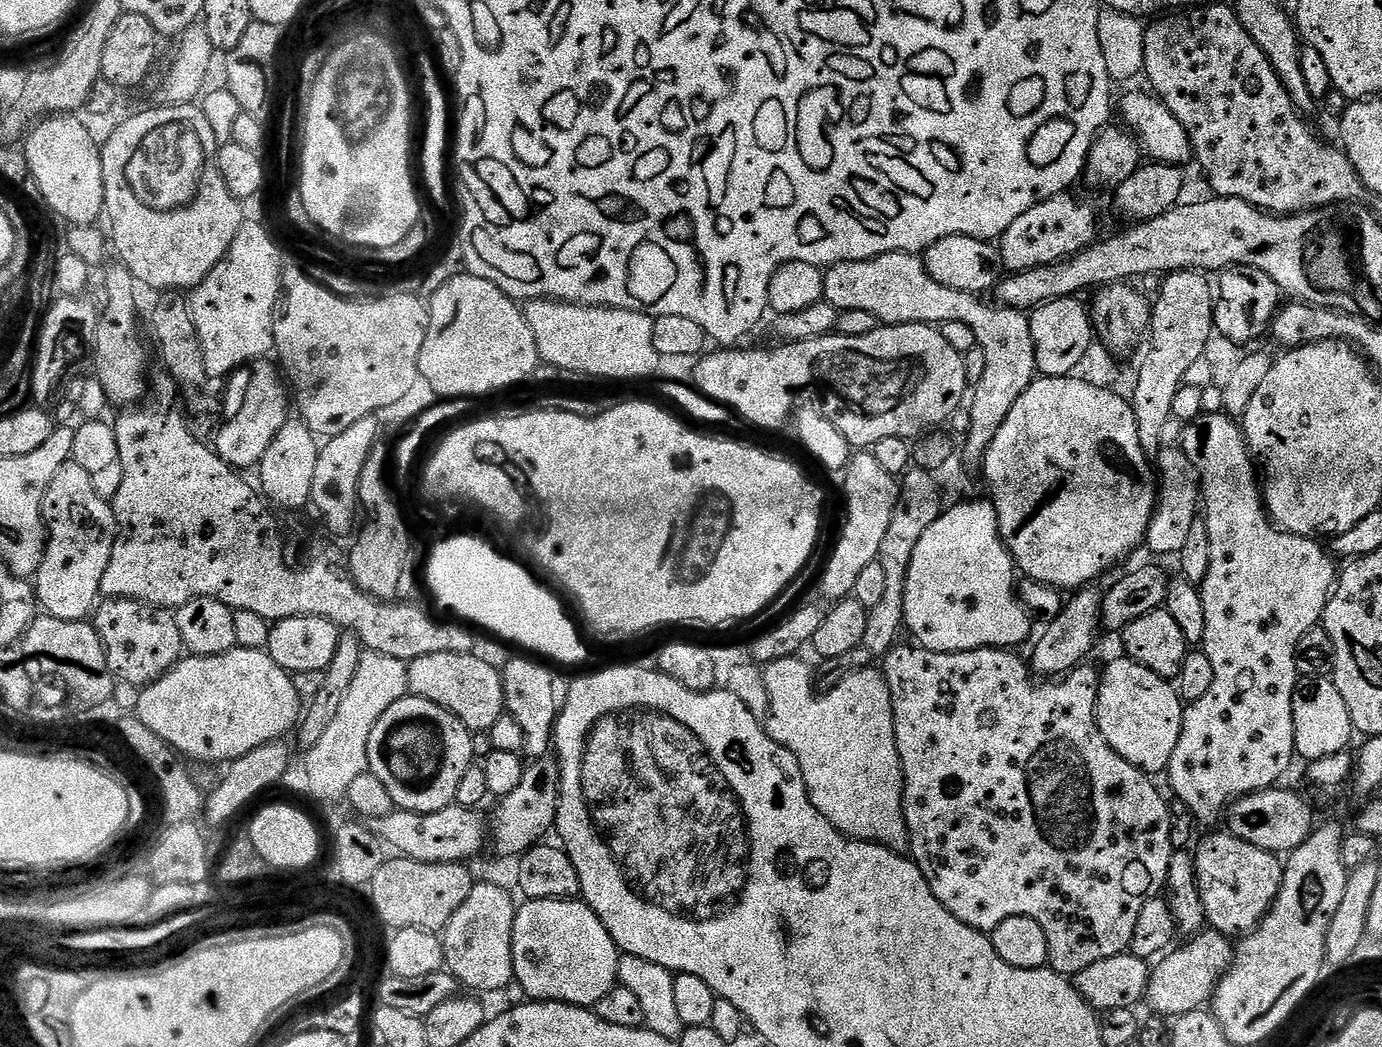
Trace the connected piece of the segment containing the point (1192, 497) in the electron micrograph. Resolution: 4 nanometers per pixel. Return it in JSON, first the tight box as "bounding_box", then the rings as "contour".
{"bounding_box":[1146,447,1202,556],"contour":[[[1161,447],[1160,453],[1155,457],[1154,468],[1158,473],[1158,495],[1156,497],[1156,512],[1148,527],[1146,548],[1157,552],[1160,556],[1179,554],[1190,535],[1194,522],[1202,512],[1202,489],[1200,475],[1194,470],[1194,462],[1185,454],[1183,447]]]}

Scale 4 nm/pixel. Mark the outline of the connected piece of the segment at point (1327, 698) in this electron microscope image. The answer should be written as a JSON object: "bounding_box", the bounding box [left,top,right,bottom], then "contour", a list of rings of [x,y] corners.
{"bounding_box":[1292,676,1354,762],"contour":[[[1300,676],[1294,690],[1292,709],[1296,756],[1299,759],[1311,762],[1327,758],[1329,754],[1338,754],[1349,747],[1348,743],[1354,737],[1350,710],[1346,710],[1346,702],[1342,694],[1338,694],[1338,686],[1331,676]]]}

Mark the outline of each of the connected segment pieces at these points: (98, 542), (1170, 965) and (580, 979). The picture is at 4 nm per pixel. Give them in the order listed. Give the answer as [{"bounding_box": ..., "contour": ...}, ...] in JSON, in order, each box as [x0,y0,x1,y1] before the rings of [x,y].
[{"bounding_box":[34,460,118,621],"contour":[[[67,460],[44,491],[42,502],[46,543],[42,566],[34,577],[36,603],[47,615],[63,620],[87,621],[101,599],[102,574],[110,566],[110,554],[118,525],[109,501],[96,491],[86,469]]]},{"bounding_box":[1146,930,1234,1018],"contour":[[[1203,930],[1191,937],[1186,944],[1173,947],[1148,974],[1146,1004],[1164,1016],[1179,1018],[1201,1011],[1211,1001],[1216,983],[1232,965],[1234,944],[1223,932]]]},{"bounding_box":[512,899,621,1009],"contour":[[[583,899],[528,900],[516,909],[512,935],[512,974],[515,983],[525,992],[525,997],[536,1002],[573,1004],[576,1008],[591,1009],[605,994],[617,987],[621,951],[610,938],[606,926],[594,909]]]}]

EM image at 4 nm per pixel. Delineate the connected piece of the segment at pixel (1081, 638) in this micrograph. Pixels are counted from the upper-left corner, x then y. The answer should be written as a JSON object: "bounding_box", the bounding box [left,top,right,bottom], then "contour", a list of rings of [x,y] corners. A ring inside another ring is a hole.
{"bounding_box":[1030,586,1104,678],"contour":[[[1085,586],[1075,593],[1073,600],[1065,603],[1064,609],[1051,617],[1040,637],[1035,637],[1036,645],[1030,655],[1030,667],[1037,677],[1059,678],[1074,668],[1081,667],[1096,644],[1096,631],[1101,631],[1100,603],[1104,601],[1104,592],[1096,586]]]}

